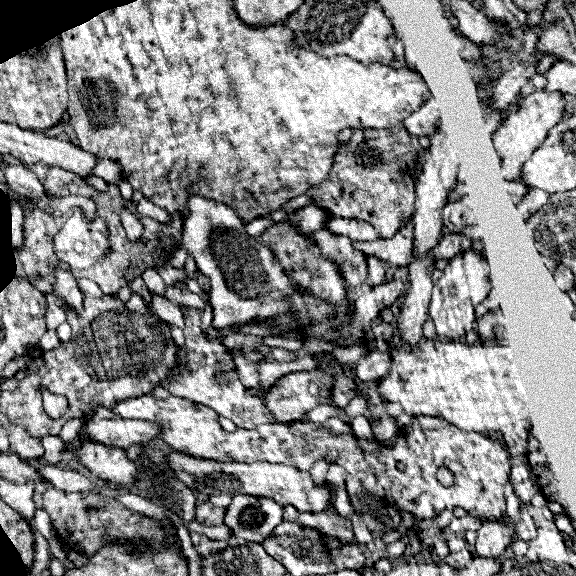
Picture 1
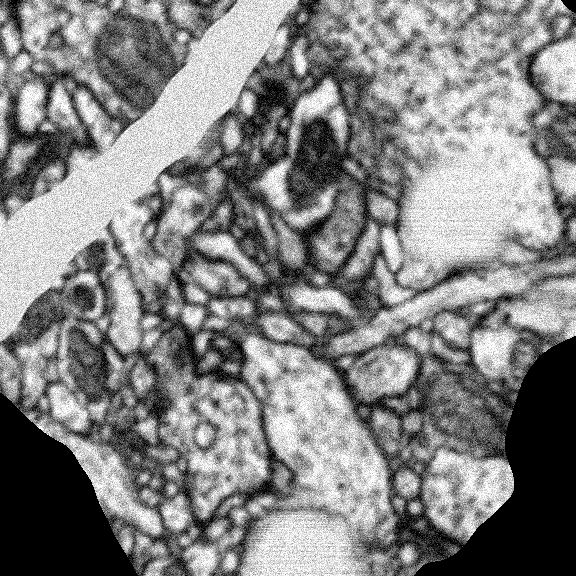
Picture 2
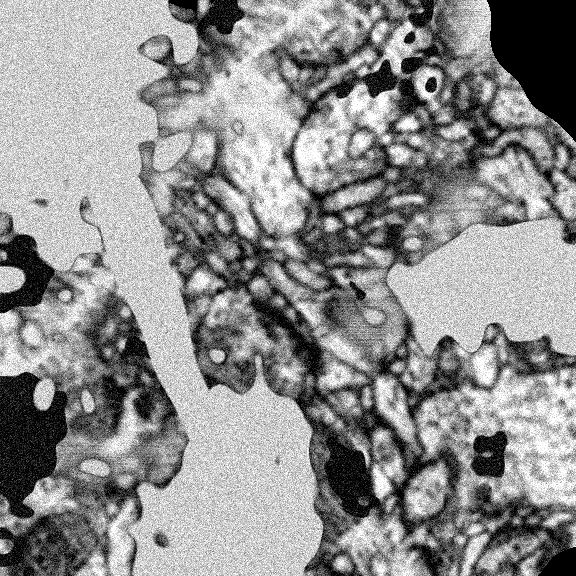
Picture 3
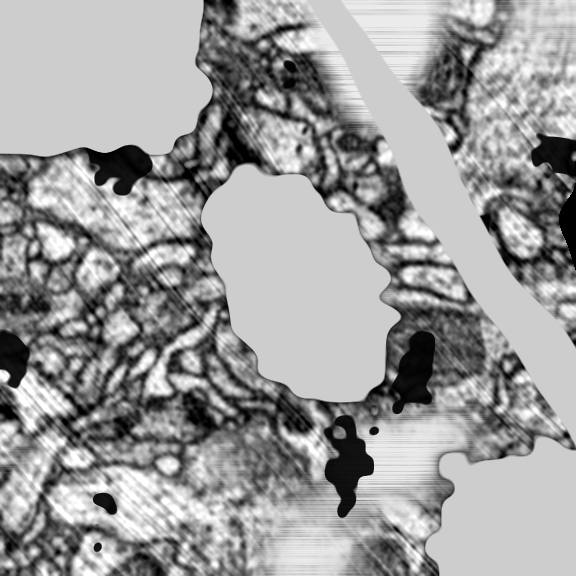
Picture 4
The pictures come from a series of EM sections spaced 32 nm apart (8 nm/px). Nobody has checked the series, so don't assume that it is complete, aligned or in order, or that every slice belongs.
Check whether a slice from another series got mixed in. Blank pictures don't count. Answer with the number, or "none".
none

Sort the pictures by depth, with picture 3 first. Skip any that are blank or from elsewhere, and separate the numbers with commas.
3, 4, 2, 1

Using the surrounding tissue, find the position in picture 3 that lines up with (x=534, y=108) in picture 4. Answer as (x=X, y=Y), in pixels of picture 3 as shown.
(x=544, y=445)

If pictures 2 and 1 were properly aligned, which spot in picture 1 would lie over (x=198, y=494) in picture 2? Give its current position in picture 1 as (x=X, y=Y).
(x=488, y=513)

